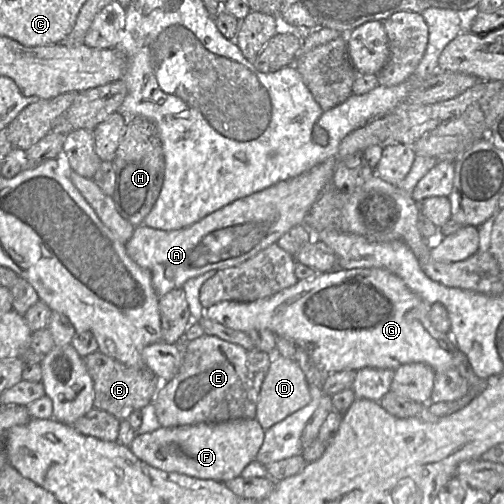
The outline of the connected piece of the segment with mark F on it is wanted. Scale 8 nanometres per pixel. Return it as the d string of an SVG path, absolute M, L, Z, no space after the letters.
M256 418L237 419L175 427L161 426L153 432L136 435L129 448L136 457L157 469L224 483L240 476L243 469L255 459L264 441L264 436L265 430Z

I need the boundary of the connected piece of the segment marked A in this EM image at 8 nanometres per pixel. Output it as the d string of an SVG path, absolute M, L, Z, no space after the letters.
M393 114L373 120L349 133L340 143L334 157L294 178L278 182L262 191L238 199L207 215L198 222L178 230L165 231L145 225L136 226L127 241L129 257L151 275L158 297L210 270L239 266L277 241L291 228L304 225L305 217L323 190L331 185L337 163L350 155L363 152L372 145L381 145L396 123Z

